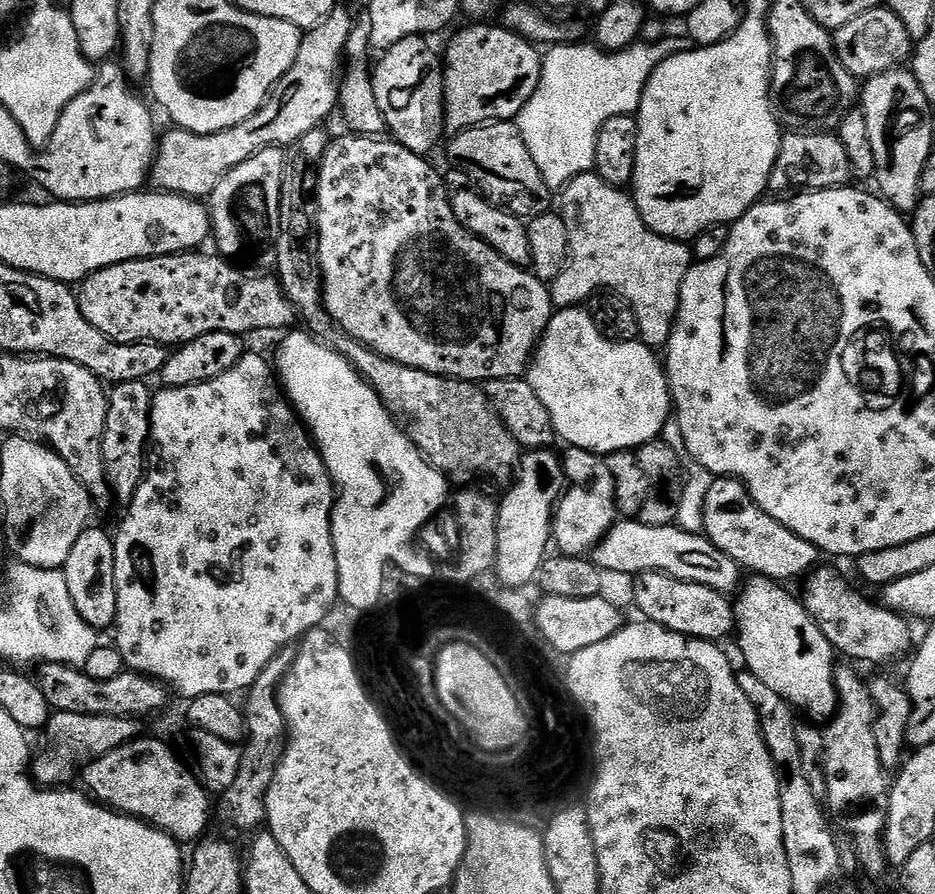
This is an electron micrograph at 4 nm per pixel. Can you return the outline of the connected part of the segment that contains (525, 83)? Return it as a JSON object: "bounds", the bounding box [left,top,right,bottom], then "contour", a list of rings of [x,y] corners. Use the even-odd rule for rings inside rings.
{"bounds":[443,22,542,134],"contour":[[[476,22],[468,26],[472,28],[462,29],[449,42],[448,53],[443,53],[444,126],[449,133],[455,134],[466,128],[477,128],[480,124],[515,121],[526,102],[530,102],[534,90],[538,90],[542,56],[537,45],[530,40],[523,40],[517,32],[512,32],[509,28],[491,28],[490,25],[488,22]]]}

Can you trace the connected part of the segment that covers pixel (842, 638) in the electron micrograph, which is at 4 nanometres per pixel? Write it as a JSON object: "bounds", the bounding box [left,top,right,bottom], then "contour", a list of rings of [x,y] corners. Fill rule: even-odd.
{"bounds":[802,567,913,664],"contour":[[[817,567],[803,581],[802,603],[830,646],[839,655],[841,652],[843,659],[848,662],[861,660],[864,664],[888,664],[899,656],[907,657],[913,647],[909,621],[901,613],[884,607],[883,603],[876,601],[875,604],[874,601],[867,600],[858,589],[851,588],[834,569],[824,567]]]}

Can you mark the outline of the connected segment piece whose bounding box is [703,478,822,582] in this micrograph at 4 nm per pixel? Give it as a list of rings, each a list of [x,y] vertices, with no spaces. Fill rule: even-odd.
[[[716,478],[711,482],[713,484],[704,492],[703,535],[707,536],[709,542],[714,546],[718,546],[718,550],[722,550],[722,554],[730,554],[730,558],[734,558],[734,562],[739,564],[741,569],[748,571],[749,568],[749,573],[764,576],[768,580],[788,582],[784,580],[792,580],[795,576],[807,577],[821,563],[822,553],[820,549],[815,548],[810,542],[798,538],[798,534],[786,530],[786,526],[782,526],[782,522],[774,522],[774,518],[770,518],[770,514],[763,512],[752,501],[748,487],[741,480]]]

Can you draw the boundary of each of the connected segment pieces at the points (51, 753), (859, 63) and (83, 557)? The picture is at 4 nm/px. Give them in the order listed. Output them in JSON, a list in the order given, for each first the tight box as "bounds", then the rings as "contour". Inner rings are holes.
[{"bounds":[30,712,141,788],"contour":[[[53,712],[48,725],[42,730],[44,745],[40,753],[35,753],[30,764],[30,775],[37,784],[45,788],[59,788],[71,785],[78,773],[91,760],[110,754],[123,744],[129,744],[141,735],[141,721],[131,716],[99,716],[98,714],[70,714],[69,712]]]},{"bounds":[834,6,914,78],"contour":[[[887,6],[858,14],[858,18],[846,22],[846,26],[835,29],[834,39],[842,66],[846,66],[846,70],[857,78],[877,76],[907,65],[914,52],[914,42],[906,26],[902,26],[902,18],[898,18],[898,14],[891,12]]]},{"bounds":[62,526,118,630],"contour":[[[89,526],[74,542],[74,548],[62,567],[66,586],[70,589],[70,599],[74,601],[74,610],[78,610],[84,621],[97,630],[111,629],[116,623],[118,590],[114,578],[115,557],[116,545],[113,537],[109,533],[107,536],[100,528]]]}]

